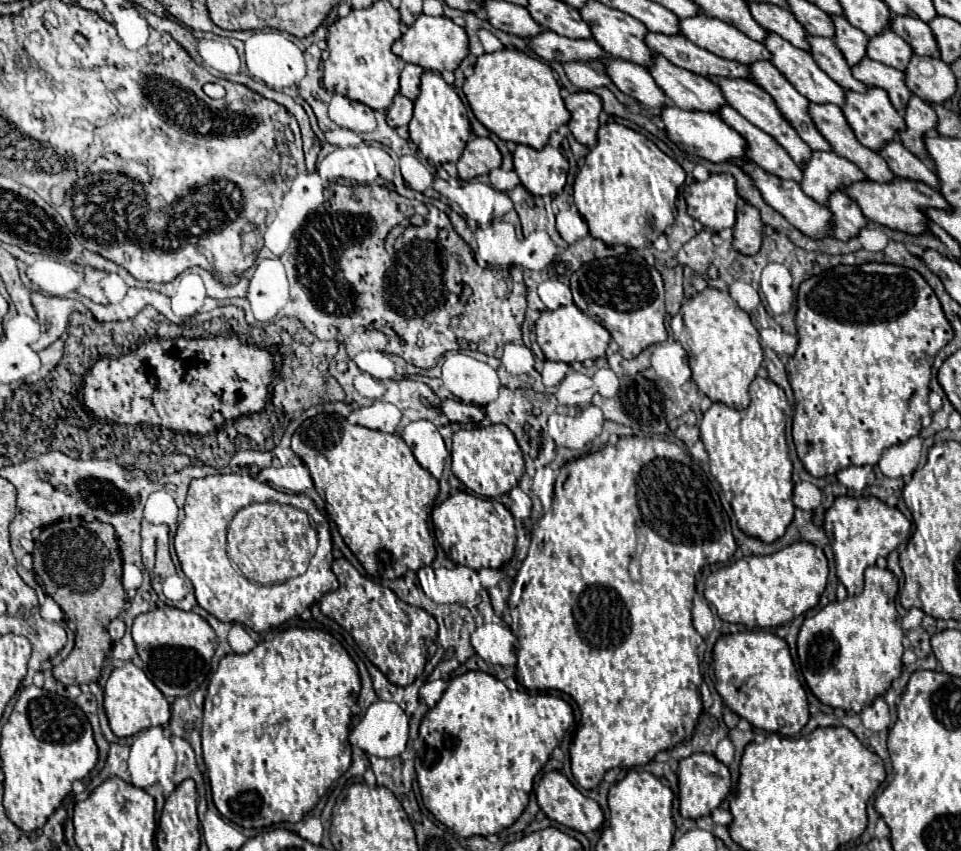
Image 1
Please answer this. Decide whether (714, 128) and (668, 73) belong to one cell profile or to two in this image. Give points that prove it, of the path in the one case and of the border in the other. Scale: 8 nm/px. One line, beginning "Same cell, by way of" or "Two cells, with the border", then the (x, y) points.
Two cells, with the border (669, 104), (678, 106), (682, 109), (687, 109), (689, 110), (689, 112), (710, 112), (711, 114), (719, 115)

